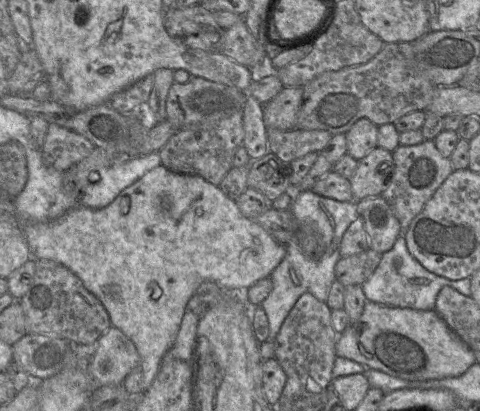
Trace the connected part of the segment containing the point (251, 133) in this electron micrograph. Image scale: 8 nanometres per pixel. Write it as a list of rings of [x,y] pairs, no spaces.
[[[248,95],[243,108],[243,146],[252,160],[264,157],[268,152],[268,137],[263,117],[263,105]]]

